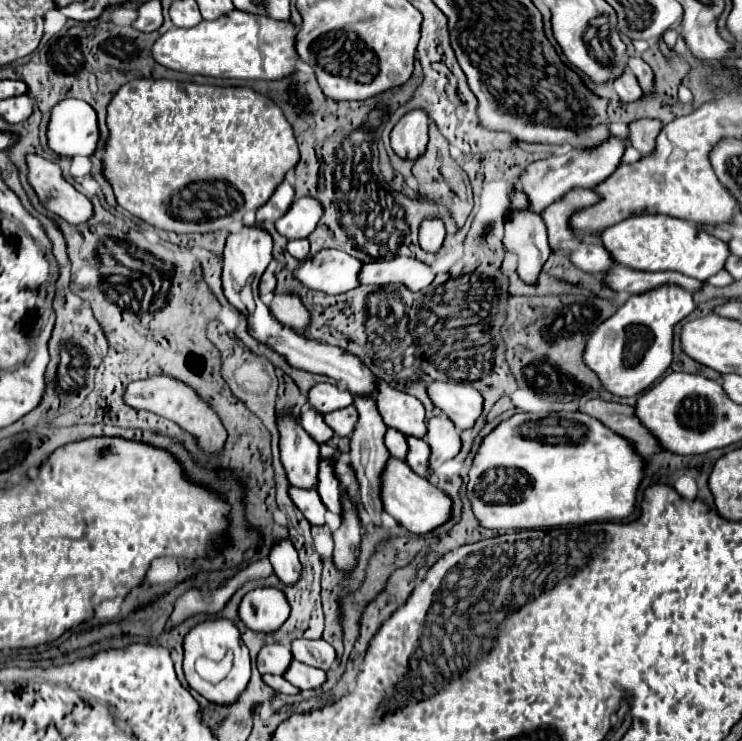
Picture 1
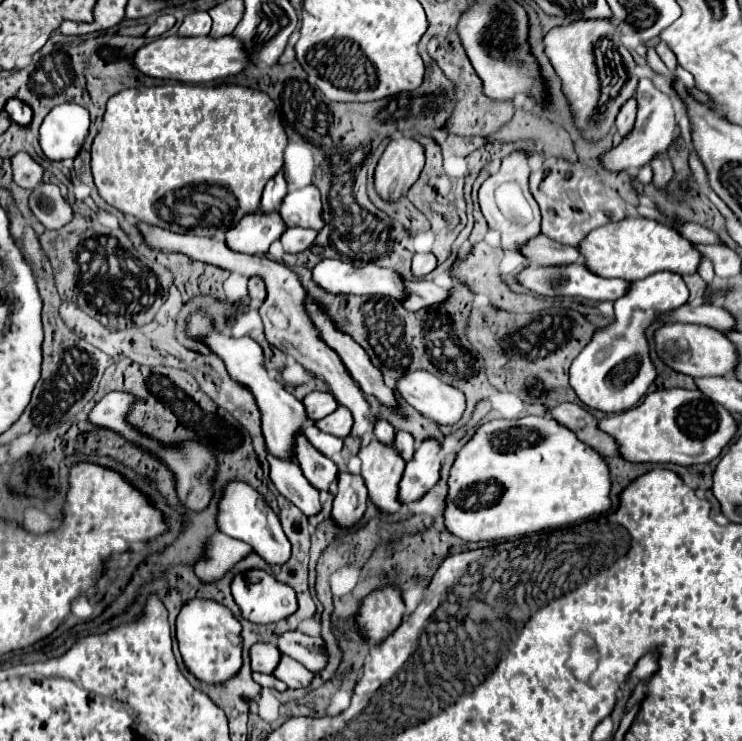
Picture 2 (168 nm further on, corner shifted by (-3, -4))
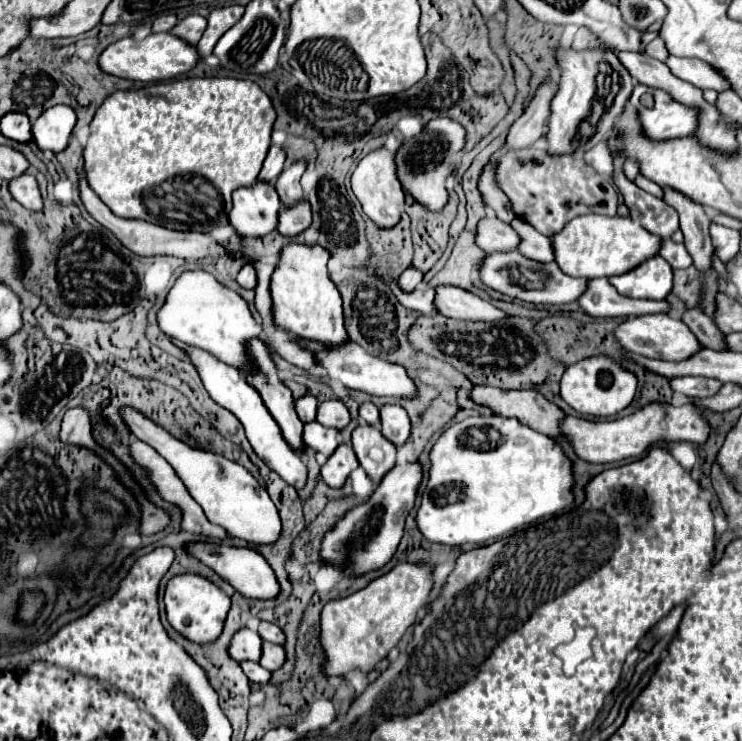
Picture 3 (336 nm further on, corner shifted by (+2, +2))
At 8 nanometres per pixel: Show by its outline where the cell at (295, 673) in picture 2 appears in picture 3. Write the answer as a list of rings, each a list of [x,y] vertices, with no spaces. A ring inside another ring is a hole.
[[[265,641],[259,663],[261,663],[267,671],[275,671],[275,669],[279,669],[279,667],[283,665],[283,661],[285,661],[285,651],[283,651],[283,647]]]

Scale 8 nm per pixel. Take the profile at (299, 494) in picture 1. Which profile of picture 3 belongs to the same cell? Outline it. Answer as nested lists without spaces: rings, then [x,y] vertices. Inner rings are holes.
[[[169,337],[169,341],[171,341],[175,347],[183,349],[183,351],[189,355],[189,361],[191,361],[191,365],[197,369],[197,373],[199,373],[199,377],[201,377],[201,381],[203,381],[209,397],[211,397],[217,405],[221,405],[223,409],[229,409],[229,411],[243,423],[245,433],[247,433],[247,439],[249,439],[251,447],[255,449],[255,453],[257,453],[273,471],[277,471],[287,483],[291,483],[295,489],[301,489],[301,487],[305,485],[305,479],[307,479],[307,467],[305,467],[305,463],[301,461],[301,457],[297,455],[297,451],[293,451],[291,445],[289,445],[289,443],[285,441],[285,437],[281,435],[281,429],[279,429],[277,421],[271,417],[271,413],[269,413],[267,407],[263,405],[263,399],[259,399],[259,393],[257,393],[255,389],[247,387],[247,383],[243,383],[243,377],[241,377],[241,373],[239,373],[235,367],[219,361],[219,359],[213,357],[209,351],[203,351],[203,349],[193,347],[193,345],[187,345],[187,343],[181,343],[181,341],[173,339],[173,337]]]

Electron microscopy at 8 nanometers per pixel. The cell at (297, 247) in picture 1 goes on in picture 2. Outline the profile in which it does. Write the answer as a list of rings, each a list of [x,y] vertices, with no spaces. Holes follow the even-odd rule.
[[[286,229],[280,237],[286,253],[302,253],[306,251],[316,239],[316,231],[312,229]]]

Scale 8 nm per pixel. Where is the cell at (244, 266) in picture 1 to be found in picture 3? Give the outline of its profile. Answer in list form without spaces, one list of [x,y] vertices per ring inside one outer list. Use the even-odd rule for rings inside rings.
[[[257,181],[251,187],[241,187],[233,193],[233,209],[229,213],[231,225],[239,235],[263,237],[277,225],[281,199],[271,183]]]

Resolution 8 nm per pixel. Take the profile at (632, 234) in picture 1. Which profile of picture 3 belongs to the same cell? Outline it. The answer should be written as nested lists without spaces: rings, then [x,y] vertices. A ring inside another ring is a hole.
[[[583,215],[571,219],[561,231],[551,235],[551,245],[555,253],[555,263],[569,277],[611,277],[631,271],[643,259],[657,255],[661,239],[643,231],[637,223],[631,223],[627,217],[603,217],[603,215]]]

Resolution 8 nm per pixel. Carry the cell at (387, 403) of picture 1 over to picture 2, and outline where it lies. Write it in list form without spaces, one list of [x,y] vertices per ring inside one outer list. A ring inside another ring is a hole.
[[[318,309],[316,313],[310,313],[310,317],[312,317],[314,325],[318,325],[322,339],[340,355],[342,363],[346,365],[346,369],[354,377],[354,381],[360,385],[360,389],[368,397],[376,397],[382,405],[398,411],[400,403],[398,403],[396,389],[392,389],[384,383],[380,369],[376,369],[372,365],[370,357],[364,353],[364,349],[360,349],[360,345],[356,345],[356,341],[352,341],[352,337],[340,333],[328,321],[328,315],[322,309]]]

